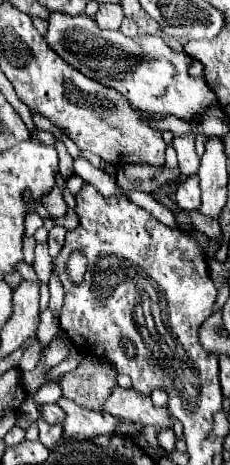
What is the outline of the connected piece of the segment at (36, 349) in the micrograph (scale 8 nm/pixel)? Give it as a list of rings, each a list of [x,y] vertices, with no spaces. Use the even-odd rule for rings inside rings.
[[[35,340],[35,342],[31,344],[31,348],[27,348],[27,352],[23,354],[23,358],[21,358],[21,362],[19,362],[19,368],[27,370],[27,372],[35,370],[35,366],[37,366],[37,362],[39,362],[39,352],[41,352],[41,344],[39,344],[39,340]]]

